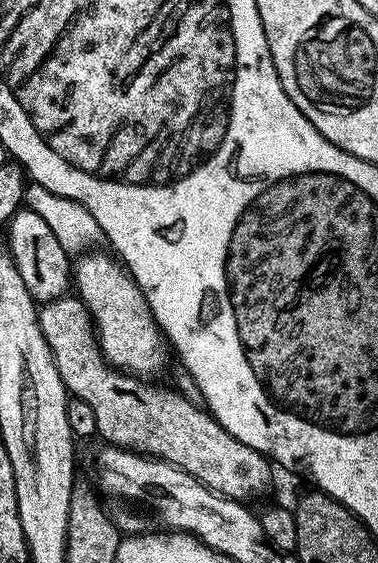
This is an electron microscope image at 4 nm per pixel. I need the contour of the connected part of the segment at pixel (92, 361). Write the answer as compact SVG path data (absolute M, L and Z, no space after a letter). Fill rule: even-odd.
M66 295L46 301L40 306L37 318L66 390L91 407L98 438L118 449L160 457L187 471L214 493L233 501L244 502L249 499L245 497L257 497L270 488L274 470L264 453L247 447L247 443L239 443L212 413L195 407L175 388L149 385L153 383L115 369L105 360L97 343L93 319L80 297Z

